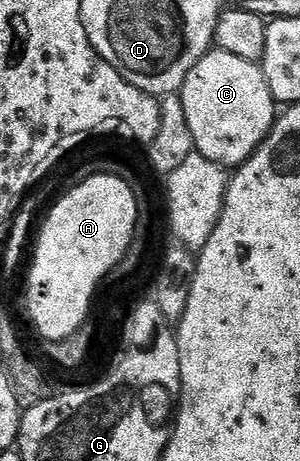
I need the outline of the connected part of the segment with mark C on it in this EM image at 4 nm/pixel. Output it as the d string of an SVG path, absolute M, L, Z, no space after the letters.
M212 51L204 55L189 71L185 79L181 96L184 103L185 117L195 144L194 152L222 167L238 167L259 151L261 143L267 140L277 120L277 103L269 91L269 83L265 79L262 68L254 61L237 59L237 55L229 55L222 51Z

